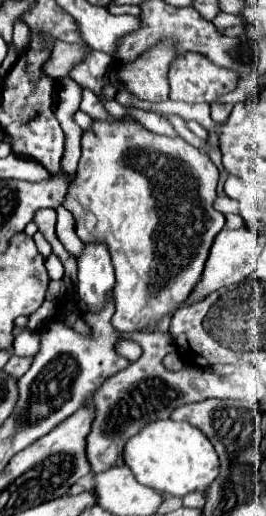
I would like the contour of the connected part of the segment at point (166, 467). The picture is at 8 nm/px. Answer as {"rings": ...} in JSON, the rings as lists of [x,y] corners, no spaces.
{"rings":[[[173,419],[149,423],[143,431],[133,435],[123,449],[123,459],[139,483],[175,497],[203,491],[219,475],[219,457],[211,441],[197,427]]]}

